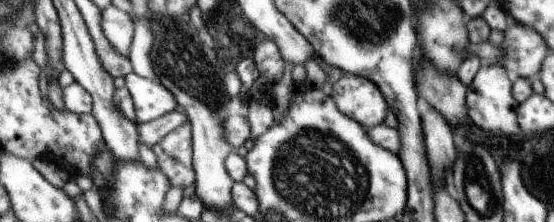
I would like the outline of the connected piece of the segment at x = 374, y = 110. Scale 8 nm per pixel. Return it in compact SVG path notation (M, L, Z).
M345 74L332 84L332 98L343 115L363 128L380 125L389 110L380 88L360 75Z

